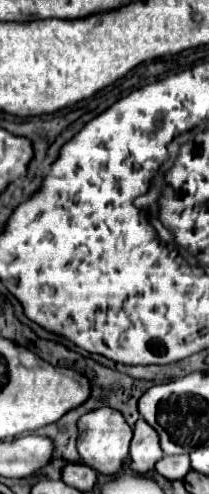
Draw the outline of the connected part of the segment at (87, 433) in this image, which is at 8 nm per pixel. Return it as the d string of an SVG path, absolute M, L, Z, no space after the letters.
M97 408L77 422L79 436L77 436L77 452L81 462L101 474L115 474L123 466L123 458L129 454L129 442L133 436L131 426L125 422L123 414L113 408Z

